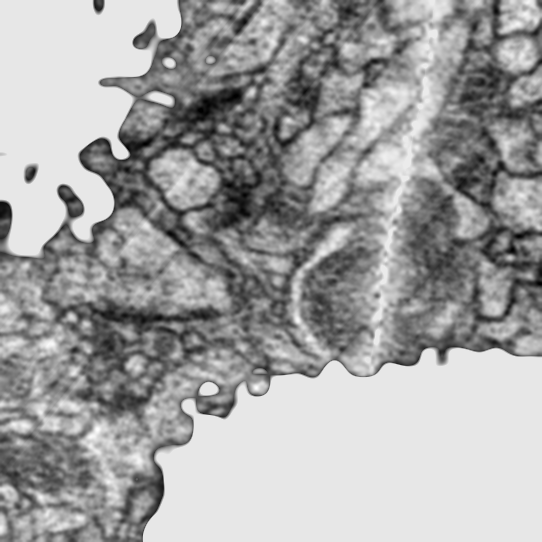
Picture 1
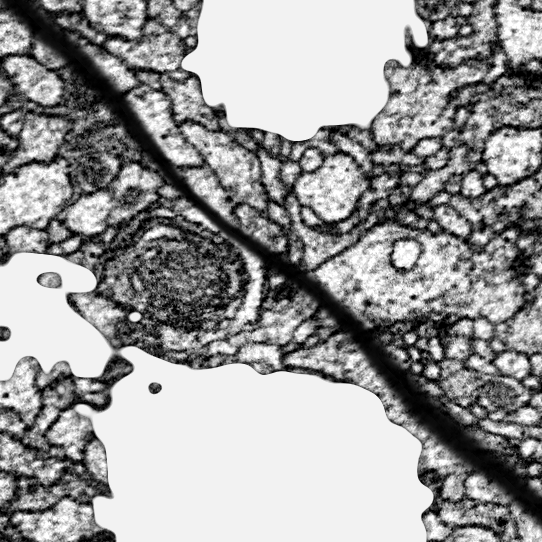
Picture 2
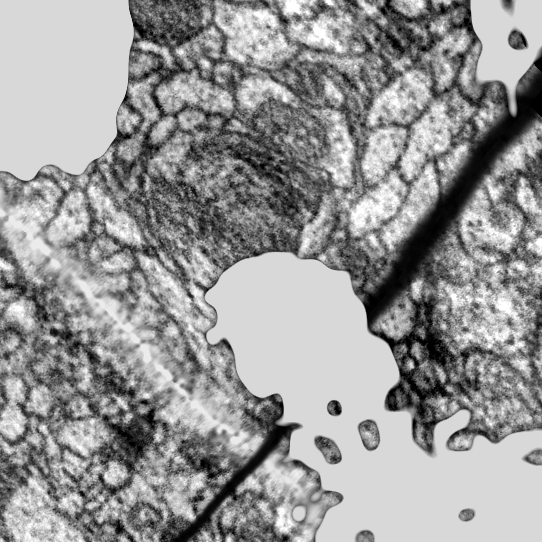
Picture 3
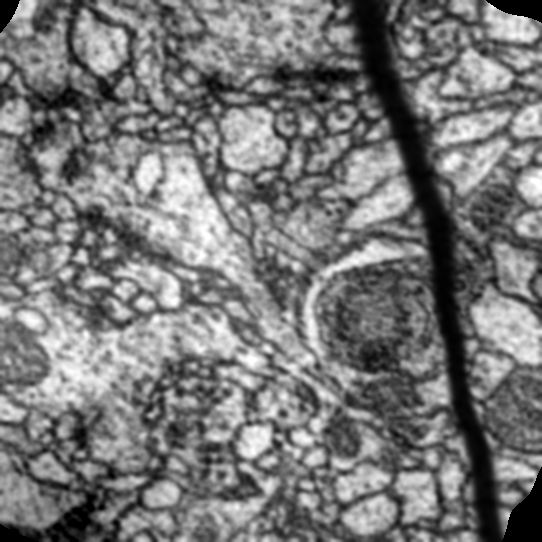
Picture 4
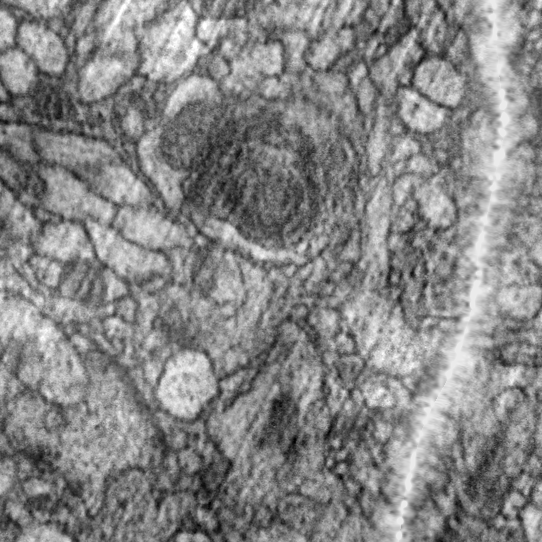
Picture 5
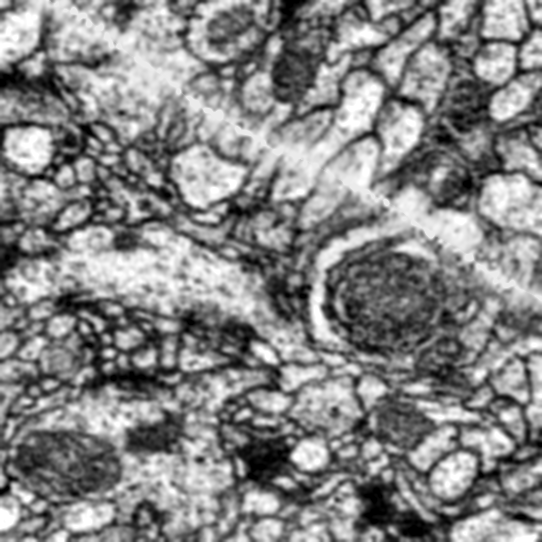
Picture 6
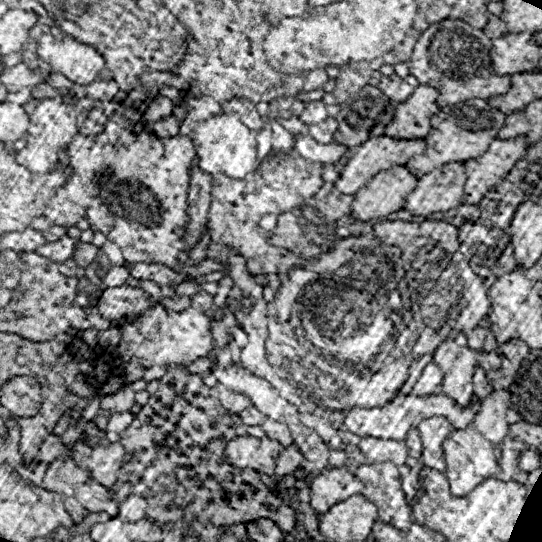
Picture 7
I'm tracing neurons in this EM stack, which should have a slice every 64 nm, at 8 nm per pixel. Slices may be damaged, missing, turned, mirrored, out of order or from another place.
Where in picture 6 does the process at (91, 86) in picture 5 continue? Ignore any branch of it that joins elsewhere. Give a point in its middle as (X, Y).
(517, 154)

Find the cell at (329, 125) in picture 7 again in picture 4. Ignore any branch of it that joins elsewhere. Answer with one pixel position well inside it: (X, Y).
(327, 150)

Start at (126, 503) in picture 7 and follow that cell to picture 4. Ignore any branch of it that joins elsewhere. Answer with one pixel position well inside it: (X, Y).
(164, 494)

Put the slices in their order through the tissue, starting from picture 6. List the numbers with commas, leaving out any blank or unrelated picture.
6, 2, 4, 1, 3, 5, 7

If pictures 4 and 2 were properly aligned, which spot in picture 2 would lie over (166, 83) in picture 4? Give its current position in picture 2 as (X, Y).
(438, 166)

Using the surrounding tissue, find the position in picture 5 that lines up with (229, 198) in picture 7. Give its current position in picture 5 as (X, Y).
(230, 354)

